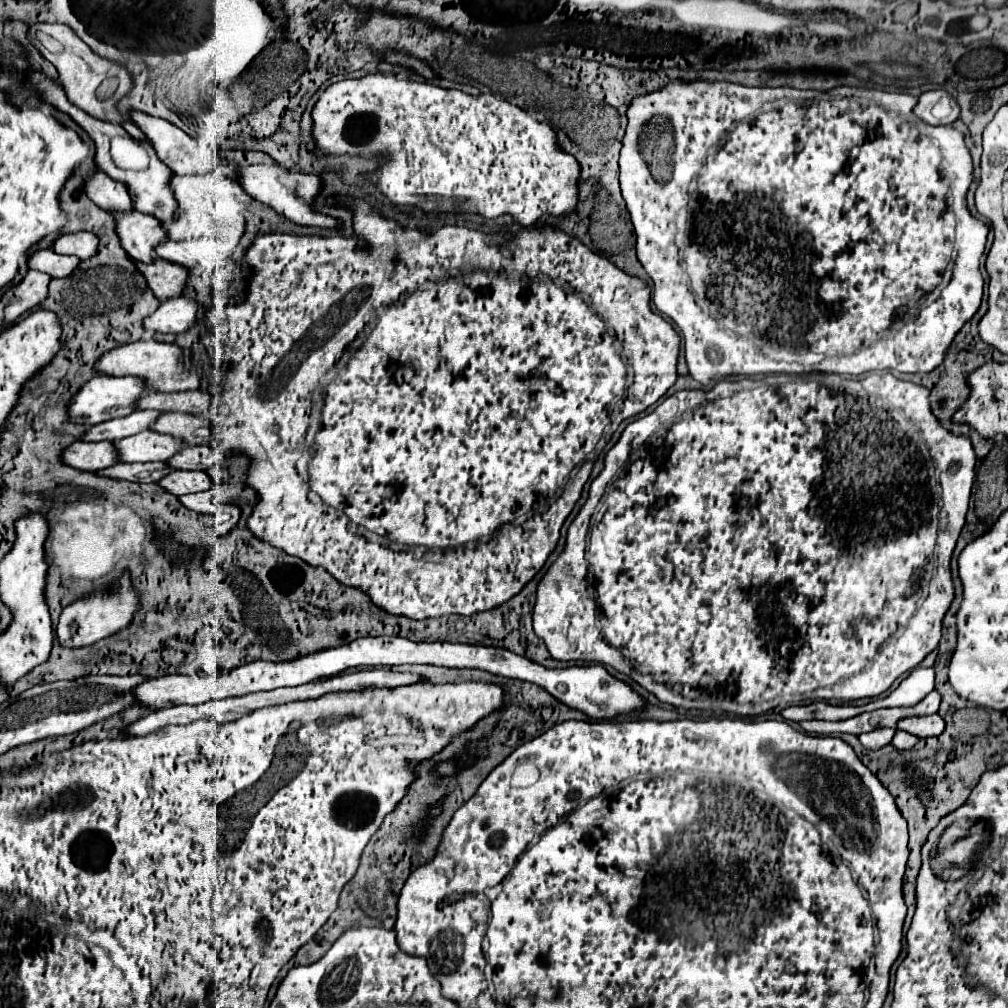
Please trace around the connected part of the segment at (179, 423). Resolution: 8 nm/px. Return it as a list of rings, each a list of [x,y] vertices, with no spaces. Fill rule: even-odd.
[[[160,414],[156,418],[156,422],[150,426],[150,430],[160,432],[160,434],[170,434],[174,438],[178,438],[184,444],[198,444],[198,436],[196,430],[202,428],[202,424],[208,424],[204,418],[200,416],[190,416],[190,414]]]

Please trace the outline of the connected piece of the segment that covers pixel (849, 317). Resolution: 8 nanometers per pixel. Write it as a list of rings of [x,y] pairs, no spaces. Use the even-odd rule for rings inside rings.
[[[668,80],[668,84],[650,94],[642,94],[632,98],[626,116],[628,128],[622,140],[620,150],[620,188],[626,200],[626,208],[630,212],[630,220],[636,234],[636,254],[640,264],[646,268],[654,282],[654,304],[658,312],[672,318],[678,334],[684,338],[684,354],[690,376],[708,386],[714,380],[728,376],[758,376],[758,374],[807,374],[812,372],[836,374],[864,374],[872,370],[898,370],[898,372],[922,372],[928,374],[938,368],[954,336],[960,328],[978,312],[982,294],[984,294],[984,278],[980,272],[980,256],[986,248],[988,224],[974,218],[966,204],[966,194],[970,184],[974,182],[974,166],[972,156],[966,148],[964,134],[954,126],[930,126],[914,116],[912,108],[918,98],[910,94],[884,92],[874,88],[854,88],[854,86],[836,86],[828,92],[818,90],[798,90],[790,86],[782,88],[748,88],[732,82],[706,82],[706,80]],[[696,178],[698,182],[698,206],[694,210],[696,216],[702,216],[702,224],[706,226],[706,244],[704,254],[708,258],[708,280],[700,294],[694,292],[692,282],[684,276],[684,268],[678,262],[678,250],[674,244],[676,224],[674,216],[688,204],[688,184]],[[746,232],[754,232],[756,252],[766,252],[766,266],[774,266],[774,284],[762,286],[752,278],[752,268],[758,264],[750,262],[750,240]],[[958,244],[958,256],[954,260],[954,274],[948,286],[942,290],[940,298],[934,302],[926,302],[926,296],[934,292],[942,284],[942,274],[952,260],[954,246]]]

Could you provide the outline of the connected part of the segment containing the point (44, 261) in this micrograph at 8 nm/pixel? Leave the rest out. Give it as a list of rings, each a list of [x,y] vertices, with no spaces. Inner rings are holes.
[[[36,250],[28,258],[28,268],[46,272],[52,278],[62,278],[62,276],[70,274],[74,270],[74,266],[78,266],[78,262],[80,260],[74,256],[60,256],[60,254],[54,254],[52,250]]]

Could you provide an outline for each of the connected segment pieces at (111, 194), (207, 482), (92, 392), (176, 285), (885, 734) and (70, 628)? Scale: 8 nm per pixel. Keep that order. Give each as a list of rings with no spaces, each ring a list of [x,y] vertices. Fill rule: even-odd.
[[[96,170],[94,174],[84,178],[84,192],[96,206],[100,206],[106,212],[132,210],[134,208],[130,192],[124,190],[124,184],[114,182],[102,170]]]
[[[174,470],[172,474],[166,474],[158,486],[162,486],[166,492],[180,496],[180,494],[192,494],[212,488],[212,480],[206,472],[188,472],[188,470]]]
[[[94,376],[90,382],[86,382],[70,400],[68,404],[68,420],[74,424],[100,424],[112,418],[120,418],[120,416],[128,416],[130,412],[134,412],[134,402],[138,400],[138,396],[142,396],[146,390],[146,386],[142,386],[142,382],[138,382],[138,378],[114,378],[114,376]]]
[[[154,258],[150,264],[134,260],[134,264],[136,264],[138,272],[144,274],[150,290],[154,292],[154,296],[158,300],[182,296],[182,290],[184,290],[186,280],[188,280],[186,268],[182,268],[174,262],[166,262],[162,258]]]
[[[876,728],[876,730],[872,730],[872,732],[860,734],[858,738],[860,738],[862,746],[866,746],[866,748],[870,748],[870,750],[878,750],[878,748],[890,744],[894,732],[896,732],[896,730],[892,730],[892,728]]]
[[[128,572],[120,578],[120,588],[112,592],[94,592],[90,598],[76,600],[74,604],[66,606],[60,614],[60,622],[56,628],[58,644],[64,648],[84,648],[90,646],[116,630],[130,624],[130,618],[134,618],[134,610],[138,610],[138,592],[132,590]]]

